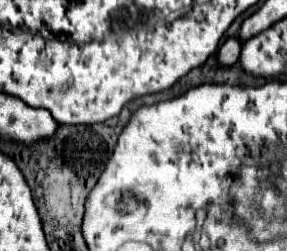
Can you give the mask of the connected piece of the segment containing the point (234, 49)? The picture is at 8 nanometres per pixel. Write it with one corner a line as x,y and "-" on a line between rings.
227,39
223,45
221,45
221,49
217,51
217,63
221,65
221,67
231,67
231,65
235,65
237,63
237,59
239,59
239,51
241,51
241,43
237,41
237,39

